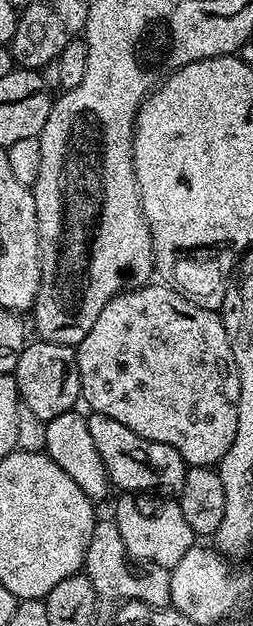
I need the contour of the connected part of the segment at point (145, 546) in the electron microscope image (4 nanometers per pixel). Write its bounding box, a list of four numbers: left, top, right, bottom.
[115,490,195,570]

